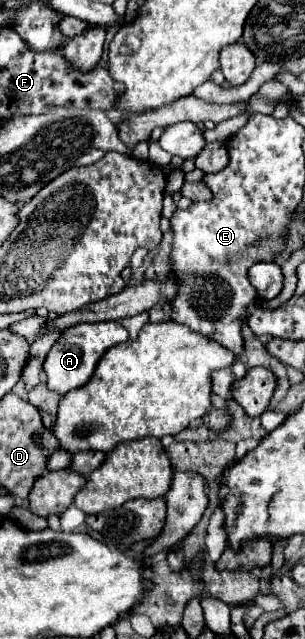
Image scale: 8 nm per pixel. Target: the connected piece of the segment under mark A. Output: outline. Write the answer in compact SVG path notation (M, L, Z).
M85 322L85 324L77 324L63 330L61 338L53 344L43 364L43 370L47 374L47 388L63 396L79 386L85 386L91 380L91 374L95 372L95 366L101 360L101 356L111 346L121 344L127 338L129 334L121 322L93 322L93 324Z

